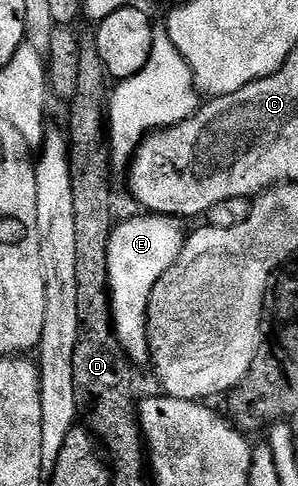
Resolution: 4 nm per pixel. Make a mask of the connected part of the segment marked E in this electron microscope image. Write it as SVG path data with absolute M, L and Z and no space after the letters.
M139 215L114 226L107 248L109 259L108 290L111 295L111 323L115 338L127 355L128 361L146 362L147 352L147 307L153 287L173 267L183 249L185 232L178 220L162 215Z

